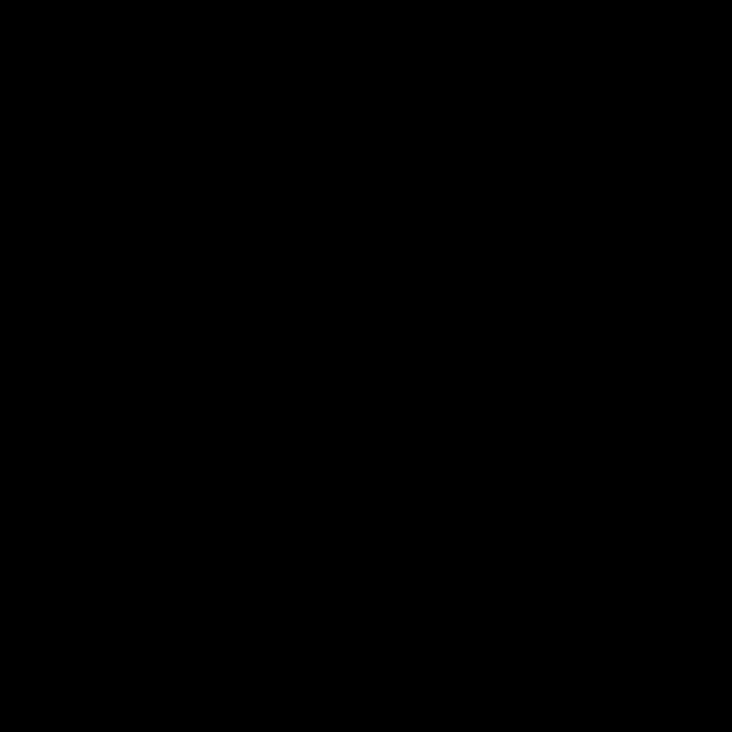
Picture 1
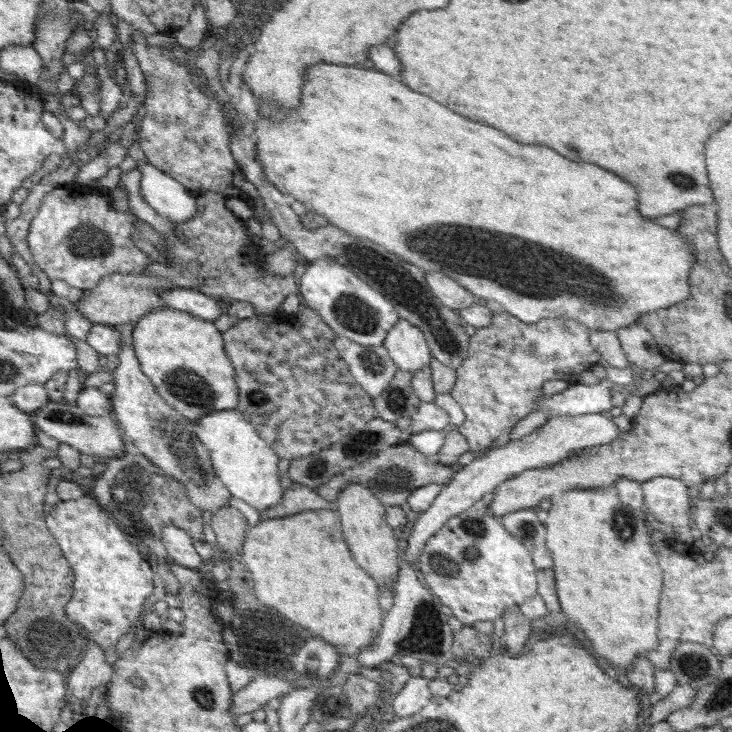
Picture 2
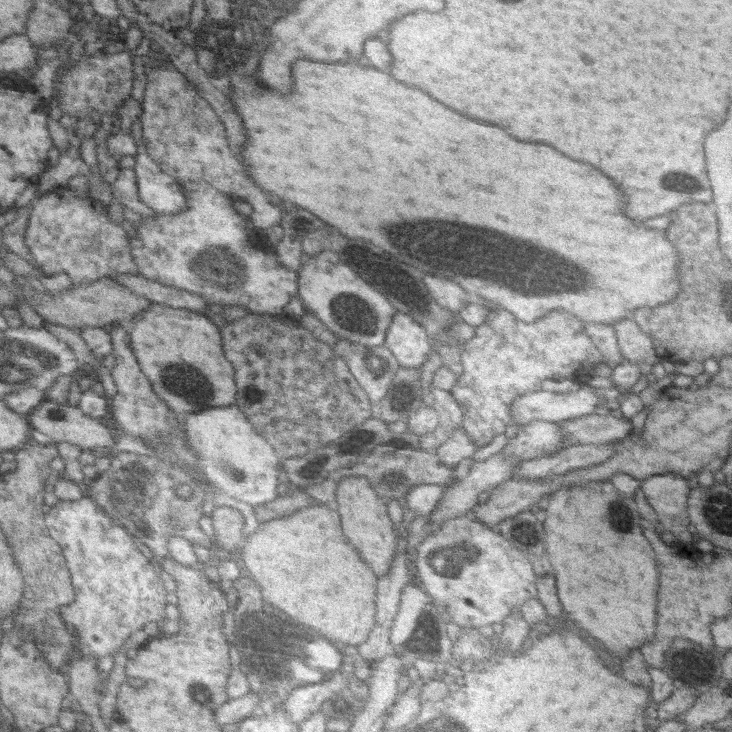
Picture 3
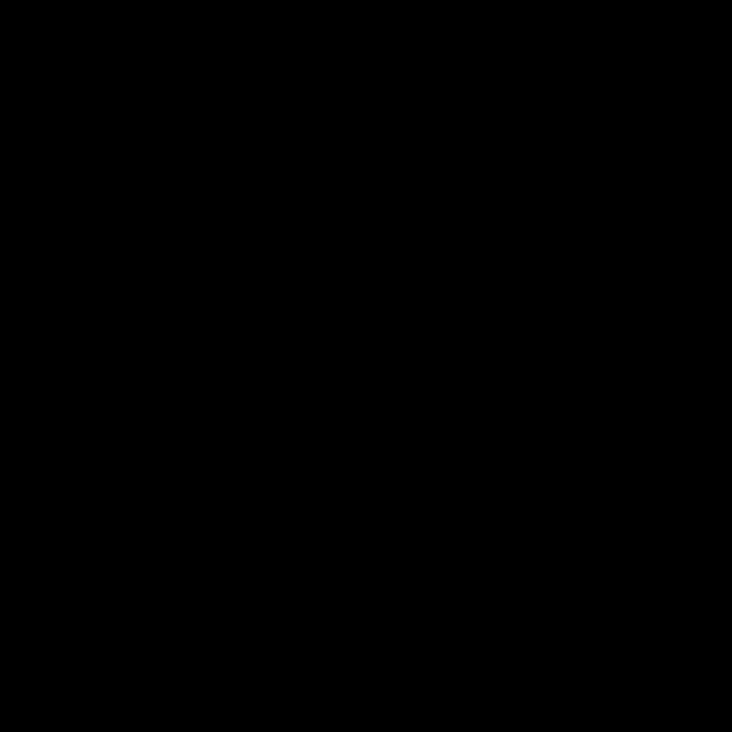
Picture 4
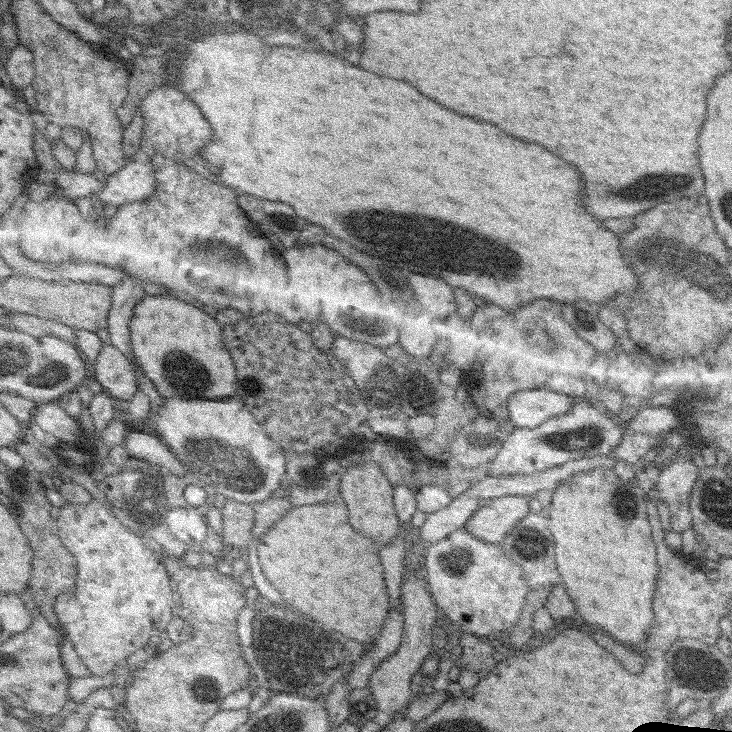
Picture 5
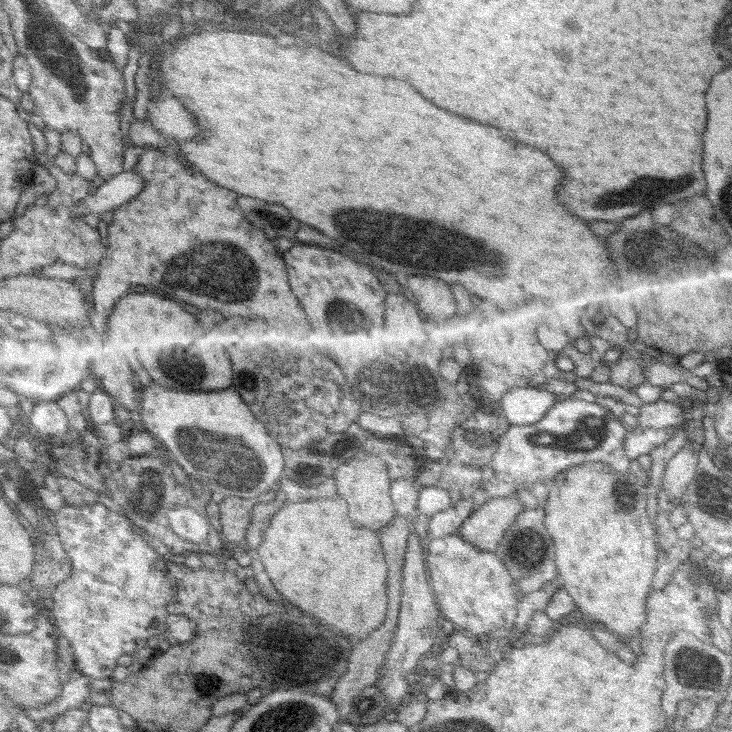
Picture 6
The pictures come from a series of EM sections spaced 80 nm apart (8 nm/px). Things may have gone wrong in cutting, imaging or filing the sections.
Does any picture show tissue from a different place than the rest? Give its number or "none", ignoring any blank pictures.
none

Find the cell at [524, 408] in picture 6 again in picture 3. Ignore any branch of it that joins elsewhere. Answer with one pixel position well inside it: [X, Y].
[542, 405]

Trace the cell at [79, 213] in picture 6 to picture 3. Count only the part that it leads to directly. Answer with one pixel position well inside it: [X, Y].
[164, 195]

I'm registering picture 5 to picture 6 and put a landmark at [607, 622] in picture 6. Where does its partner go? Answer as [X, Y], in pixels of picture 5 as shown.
[609, 624]

